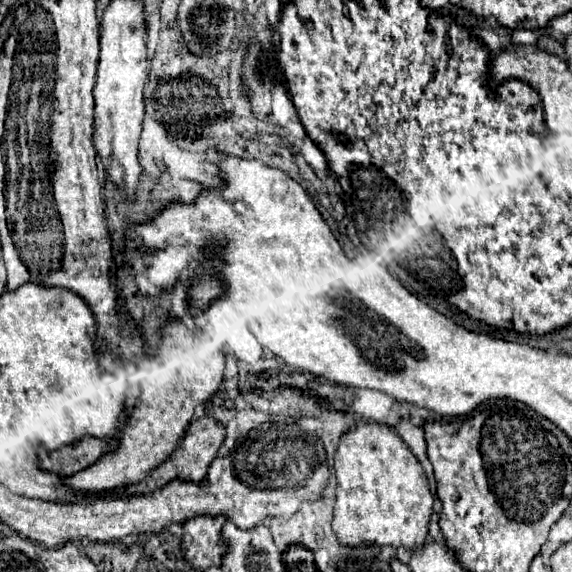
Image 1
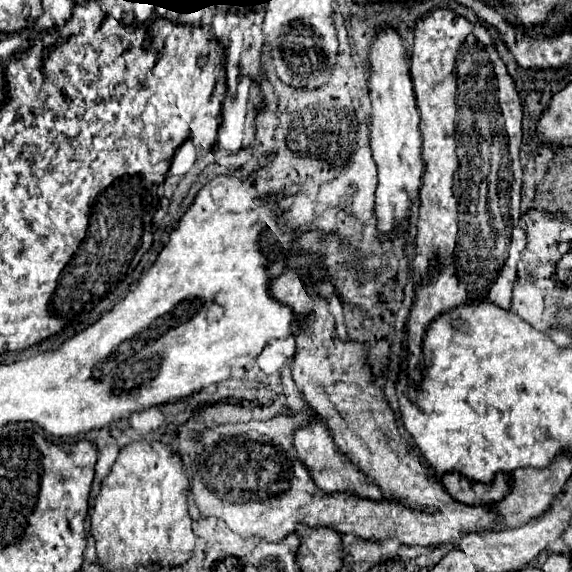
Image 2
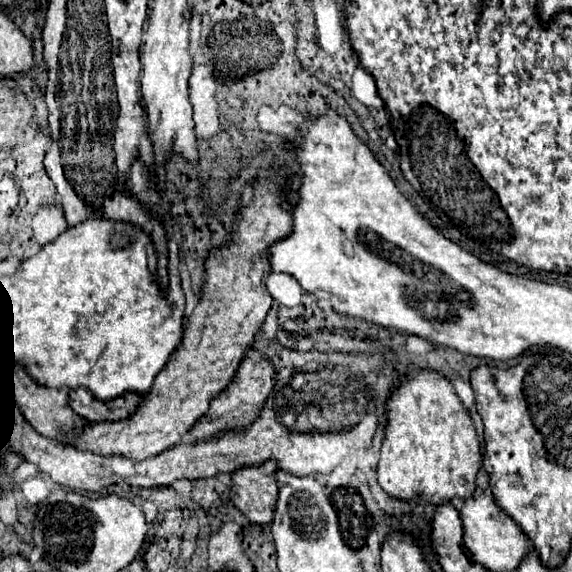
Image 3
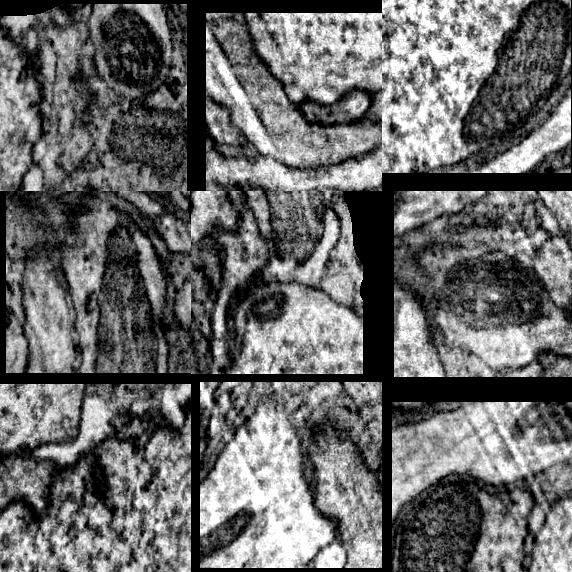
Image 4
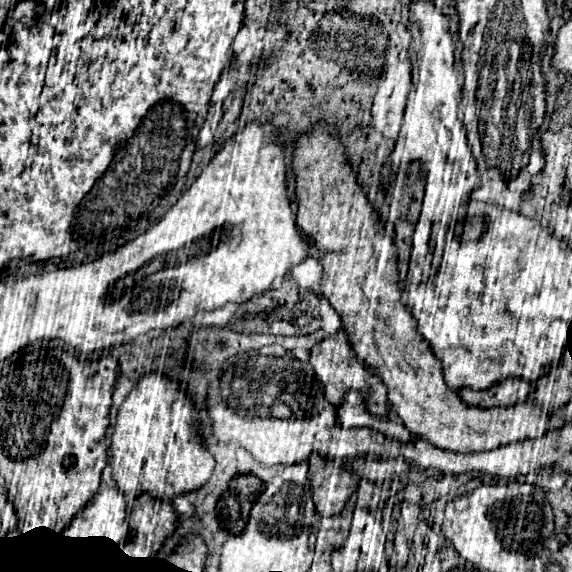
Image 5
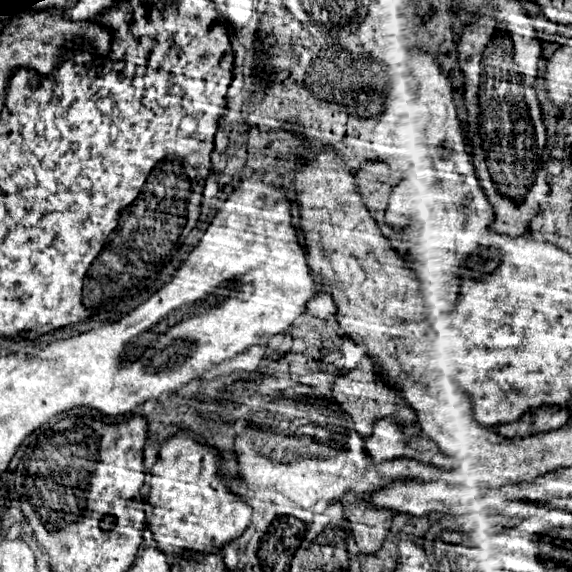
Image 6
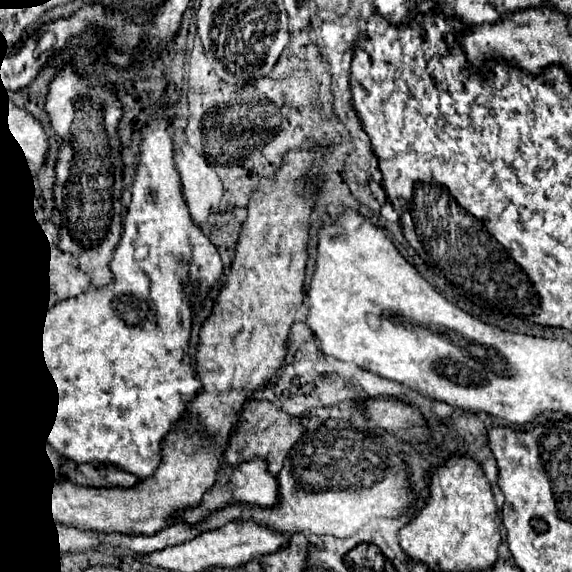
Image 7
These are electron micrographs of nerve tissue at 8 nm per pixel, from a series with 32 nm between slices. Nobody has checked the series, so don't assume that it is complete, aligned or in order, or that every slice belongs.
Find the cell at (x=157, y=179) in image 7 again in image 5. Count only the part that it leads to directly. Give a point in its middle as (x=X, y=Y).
(x=496, y=296)

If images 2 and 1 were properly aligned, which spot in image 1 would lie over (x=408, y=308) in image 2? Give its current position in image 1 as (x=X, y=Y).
(x=111, y=284)

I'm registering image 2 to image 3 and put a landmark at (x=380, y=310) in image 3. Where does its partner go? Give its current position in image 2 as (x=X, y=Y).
(x=181, y=381)

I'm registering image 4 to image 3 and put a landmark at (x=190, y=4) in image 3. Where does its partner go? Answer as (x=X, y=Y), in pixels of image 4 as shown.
(x=19, y=266)

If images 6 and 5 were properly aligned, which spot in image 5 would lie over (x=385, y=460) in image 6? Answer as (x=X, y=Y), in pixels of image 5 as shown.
(x=350, y=428)

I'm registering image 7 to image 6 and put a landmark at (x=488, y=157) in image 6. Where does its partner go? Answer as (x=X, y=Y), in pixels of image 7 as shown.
(x=109, y=207)

